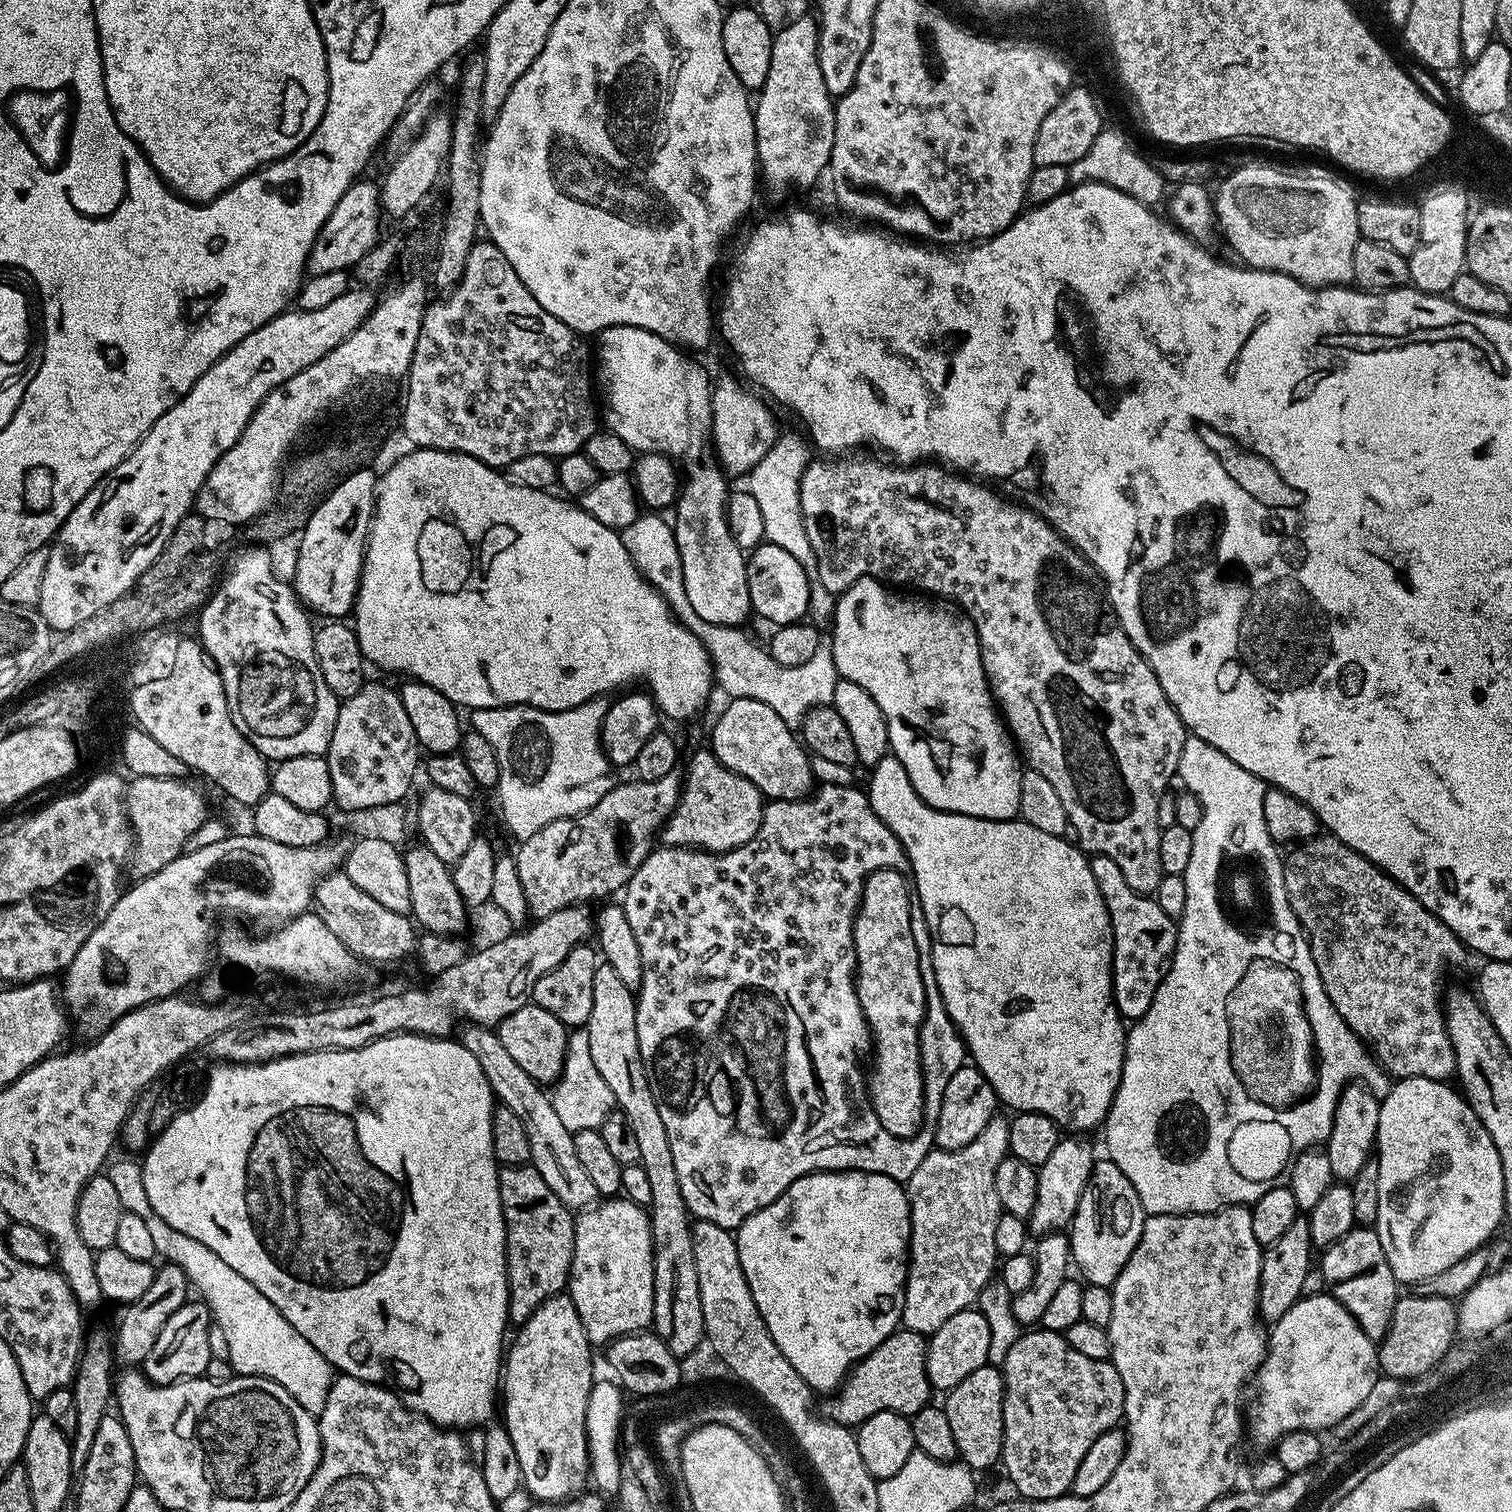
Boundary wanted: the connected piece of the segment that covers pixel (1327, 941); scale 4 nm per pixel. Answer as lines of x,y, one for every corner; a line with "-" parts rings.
1317,834
1311,840
1295,845
1289,852
1292,853
1284,860
1286,898
1290,902
1290,910
1294,910
1294,914
1298,918
1300,928
1308,937
1310,954
1314,954
1314,966
1318,966
1322,986
1326,990
1330,1002
1334,1002
1334,1010
1338,1010
1338,1014
1342,1014
1346,1026
1350,1026
1350,1030
1354,1030
1356,1037
1368,1045
1372,1055
1376,1058
1376,1063
1388,1073
1389,1077
1401,1080
1430,1078
1431,1080
1451,1081
1456,1075
1456,1055
1454,1046
1450,1044
1450,1034
1446,1030
1444,1021
1442,999
1446,992
1444,975
1447,974
1448,968
1462,963
1467,956
1470,956
1469,949
1464,947
1464,942
1459,940
1437,916
1430,914
1430,910
1426,910
1426,906
1422,906
1422,902
1418,902
1418,898
1414,898
1414,894
1410,894
1398,882
1394,882
1394,878
1390,878
1378,866
1371,864
1362,854
1350,850
1350,846
1346,846
1337,836

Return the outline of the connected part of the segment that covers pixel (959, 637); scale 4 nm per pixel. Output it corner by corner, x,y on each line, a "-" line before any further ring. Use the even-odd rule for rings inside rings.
869,578
854,582
854,586
839,593
836,610
830,617
830,625
832,624
830,643
837,673
843,679
862,686
862,690
866,690
866,694
870,694
870,698
874,698
874,702
878,702
878,710
882,710
882,714
886,718
888,747
891,755
896,756
898,762
902,762
902,766
906,770
906,778
910,778
910,786
914,786
914,790
924,799
925,804
937,808
939,812
957,812
967,816
977,816
983,820
1017,819
1020,810
1022,756
1018,751
1016,741
1012,738
1012,733
1008,730
1008,725
1002,719
1002,713
996,701
992,698
992,690
988,686
988,679
982,666
980,639
976,633
976,627
972,625
972,619
960,611
955,604
943,598
925,598
920,594
899,596
896,592
899,591
893,590
881,581

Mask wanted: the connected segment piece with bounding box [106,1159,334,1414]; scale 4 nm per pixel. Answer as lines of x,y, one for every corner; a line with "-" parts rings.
115,1160
107,1165
106,1174
110,1182
114,1182
124,1211
138,1214
144,1219
150,1235
154,1237
157,1257
182,1269
189,1285
195,1291
196,1288
200,1291
199,1299
207,1304
214,1323
222,1326
226,1342
230,1346
227,1359
234,1372
241,1376
270,1378
278,1382
278,1386
290,1390
292,1397
307,1412
321,1412
328,1401
328,1391
334,1379
334,1369
328,1359
314,1350
314,1346
310,1346
310,1342
306,1342
306,1338
302,1338
302,1334
298,1334
298,1330
294,1330
294,1326
290,1326
286,1318
282,1318
278,1306
274,1306
270,1298
262,1294
262,1290
250,1286
250,1282
246,1282
246,1278
242,1278
238,1270
226,1266
226,1262
222,1262
222,1258
218,1258
214,1250
202,1246
202,1242
187,1234
180,1234
178,1230
174,1230
174,1226
168,1226
166,1222
162,1222
162,1218
158,1218
158,1214
150,1206
150,1198
146,1198
146,1186
140,1173
141,1165
137,1161
135,1164
132,1160

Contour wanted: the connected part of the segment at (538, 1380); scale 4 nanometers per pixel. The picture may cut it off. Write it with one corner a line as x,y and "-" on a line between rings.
561,1294
546,1298
546,1302
542,1302
542,1306
538,1306
538,1310
534,1310
534,1314
530,1314
530,1318
525,1324
519,1325
516,1341
509,1343
506,1348
506,1359
502,1364
502,1416
504,1412
503,1427
508,1429
508,1437
510,1442
514,1442
514,1454
518,1454
518,1466
520,1467
520,1478
523,1487
528,1488
528,1492
536,1502
559,1502
567,1501
575,1497
577,1494
583,1493
590,1480
589,1473
589,1455
587,1440
587,1402
590,1401
590,1392
594,1383
592,1376
592,1351
593,1345
590,1343
586,1330
582,1326
582,1318
578,1318
578,1310
574,1306
571,1296

